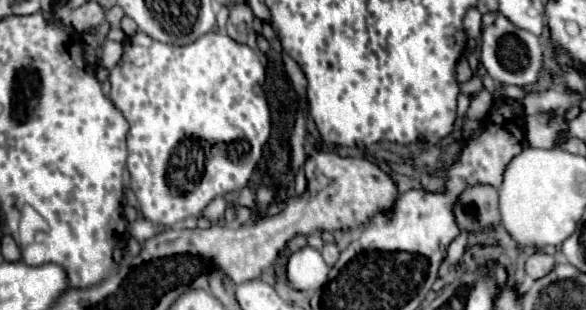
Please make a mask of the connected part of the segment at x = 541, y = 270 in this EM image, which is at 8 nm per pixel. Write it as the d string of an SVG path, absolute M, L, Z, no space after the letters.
M534 252L528 260L526 260L526 274L532 278L542 278L546 276L552 268L556 266L556 258L544 252Z

